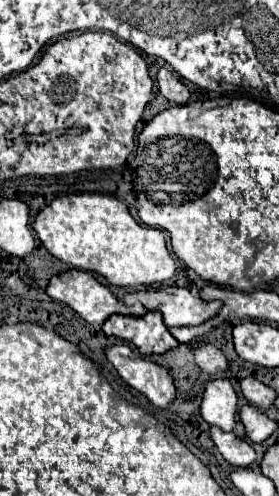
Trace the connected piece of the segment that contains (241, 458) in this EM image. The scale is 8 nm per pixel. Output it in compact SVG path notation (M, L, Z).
M212 427L210 437L216 443L222 457L230 465L234 465L234 467L250 467L256 461L256 451L246 441L236 437L234 433L224 433L218 427Z

